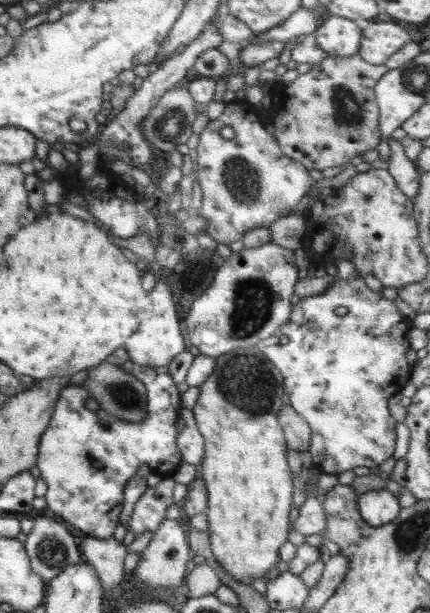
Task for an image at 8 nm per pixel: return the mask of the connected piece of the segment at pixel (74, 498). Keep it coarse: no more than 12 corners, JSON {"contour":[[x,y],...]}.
{"contour":[[167,368],[142,381],[129,423],[82,386],[61,390],[37,466],[48,508],[110,538],[143,464],[171,478],[181,395]]}

